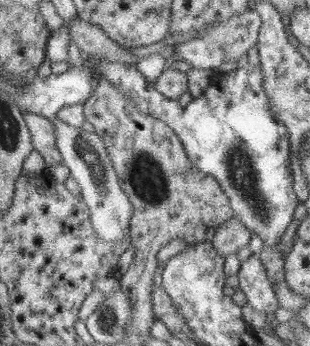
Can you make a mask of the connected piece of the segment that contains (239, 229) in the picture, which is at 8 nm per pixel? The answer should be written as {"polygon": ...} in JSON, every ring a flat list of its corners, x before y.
{"polygon":[[233,218,215,229,210,243,220,255,229,256,236,254,241,247,247,246,250,240,249,230]]}

